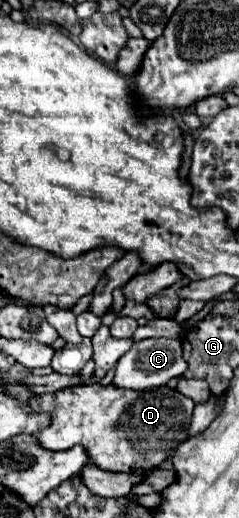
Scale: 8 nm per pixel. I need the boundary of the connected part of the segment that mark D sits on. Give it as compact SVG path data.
M71 386L53 394L31 398L35 412L49 412L51 424L33 434L39 446L47 450L69 450L75 444L83 446L89 462L109 472L133 472L137 468L161 466L181 442L187 438L193 402L169 390L167 386L147 392L117 390L115 386Z

